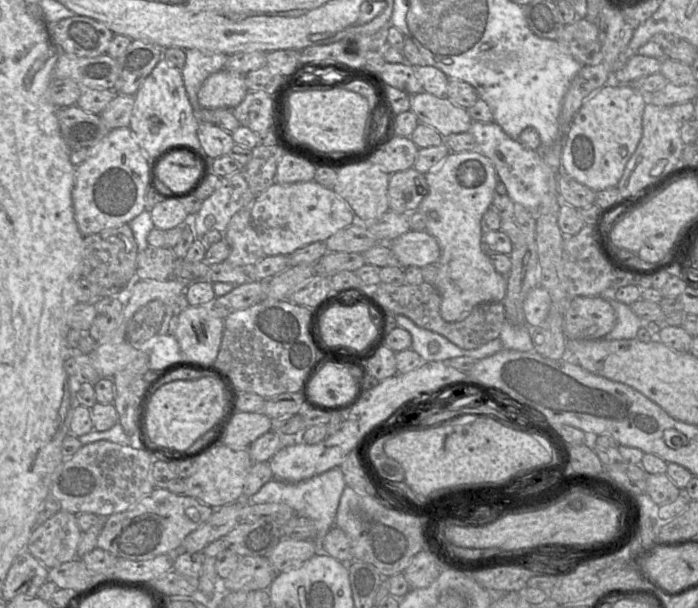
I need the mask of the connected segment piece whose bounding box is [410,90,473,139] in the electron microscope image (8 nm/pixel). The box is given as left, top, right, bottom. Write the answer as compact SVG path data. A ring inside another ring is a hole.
M423 90L410 96L410 111L419 123L433 127L444 139L451 134L469 131L473 120L467 109L456 105L448 97L437 97Z

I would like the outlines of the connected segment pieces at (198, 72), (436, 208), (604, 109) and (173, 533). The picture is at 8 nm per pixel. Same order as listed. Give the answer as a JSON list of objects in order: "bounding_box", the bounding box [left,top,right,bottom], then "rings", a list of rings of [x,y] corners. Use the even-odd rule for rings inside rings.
[{"bounding_box":[181,49,229,110],"rings":[[[184,49],[186,62],[181,69],[189,100],[197,110],[197,94],[203,82],[211,74],[224,69],[229,55],[223,53],[205,53],[196,49]]]},{"bounding_box":[418,150,506,322],"rings":[[[479,150],[450,152],[442,163],[425,174],[428,193],[418,210],[426,217],[426,230],[439,243],[441,255],[433,283],[441,297],[440,313],[448,322],[466,318],[478,305],[502,302],[506,276],[496,271],[482,251],[481,219],[492,206],[497,173],[491,160]]]},{"bounding_box":[562,79,646,191],"rings":[[[616,79],[594,91],[573,118],[562,151],[562,169],[593,191],[616,187],[642,136],[646,94]]]},{"bounding_box":[97,488,213,560],"rings":[[[154,488],[131,509],[104,519],[97,547],[117,559],[148,560],[162,554],[174,555],[182,541],[205,523],[213,510],[193,497],[176,495],[167,488]]]}]

